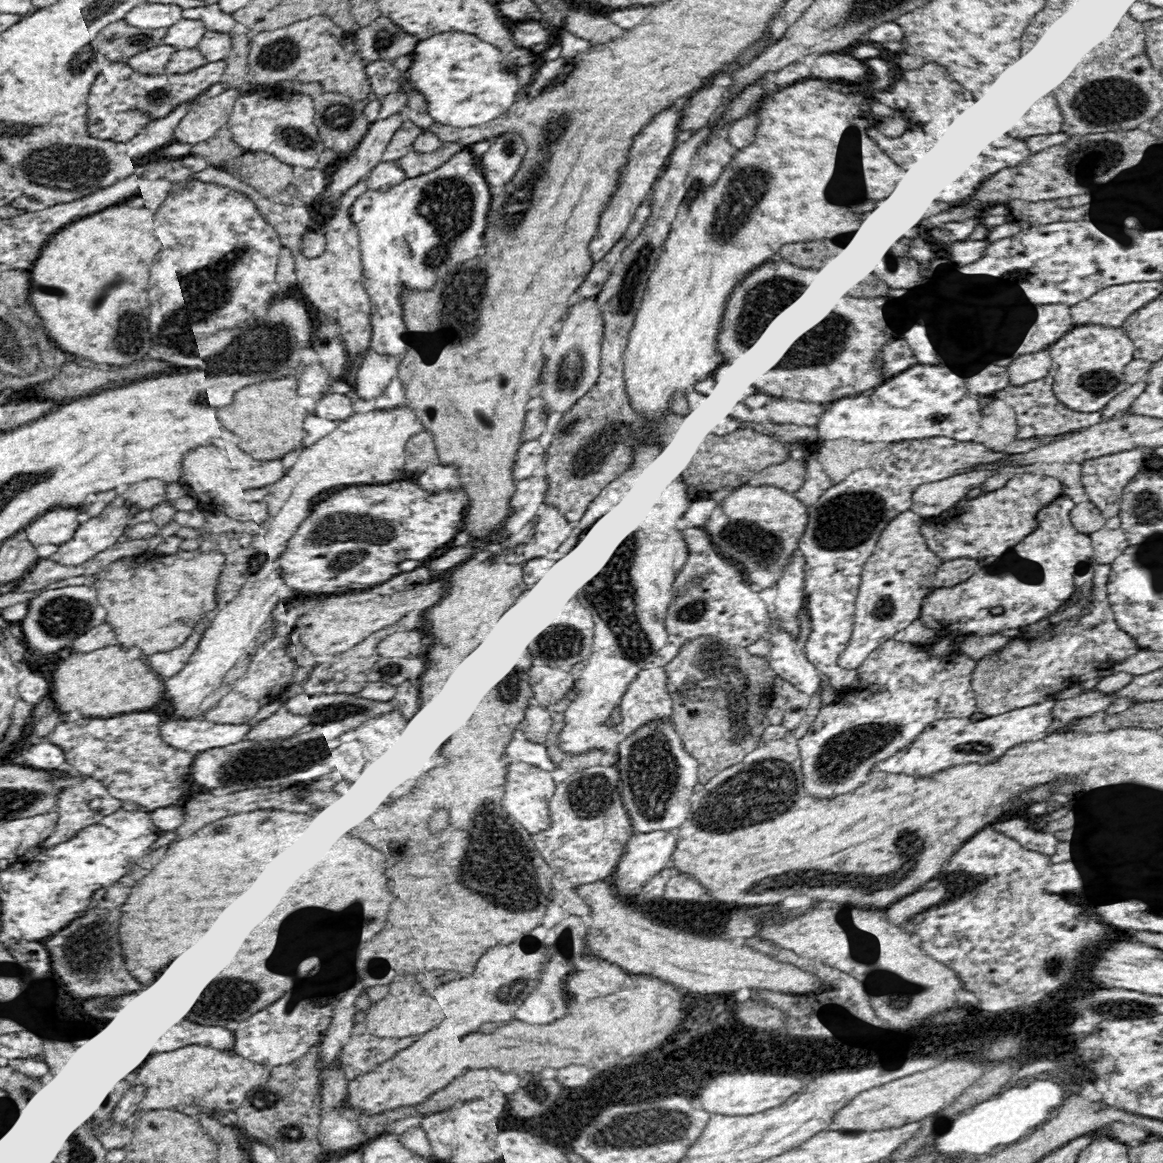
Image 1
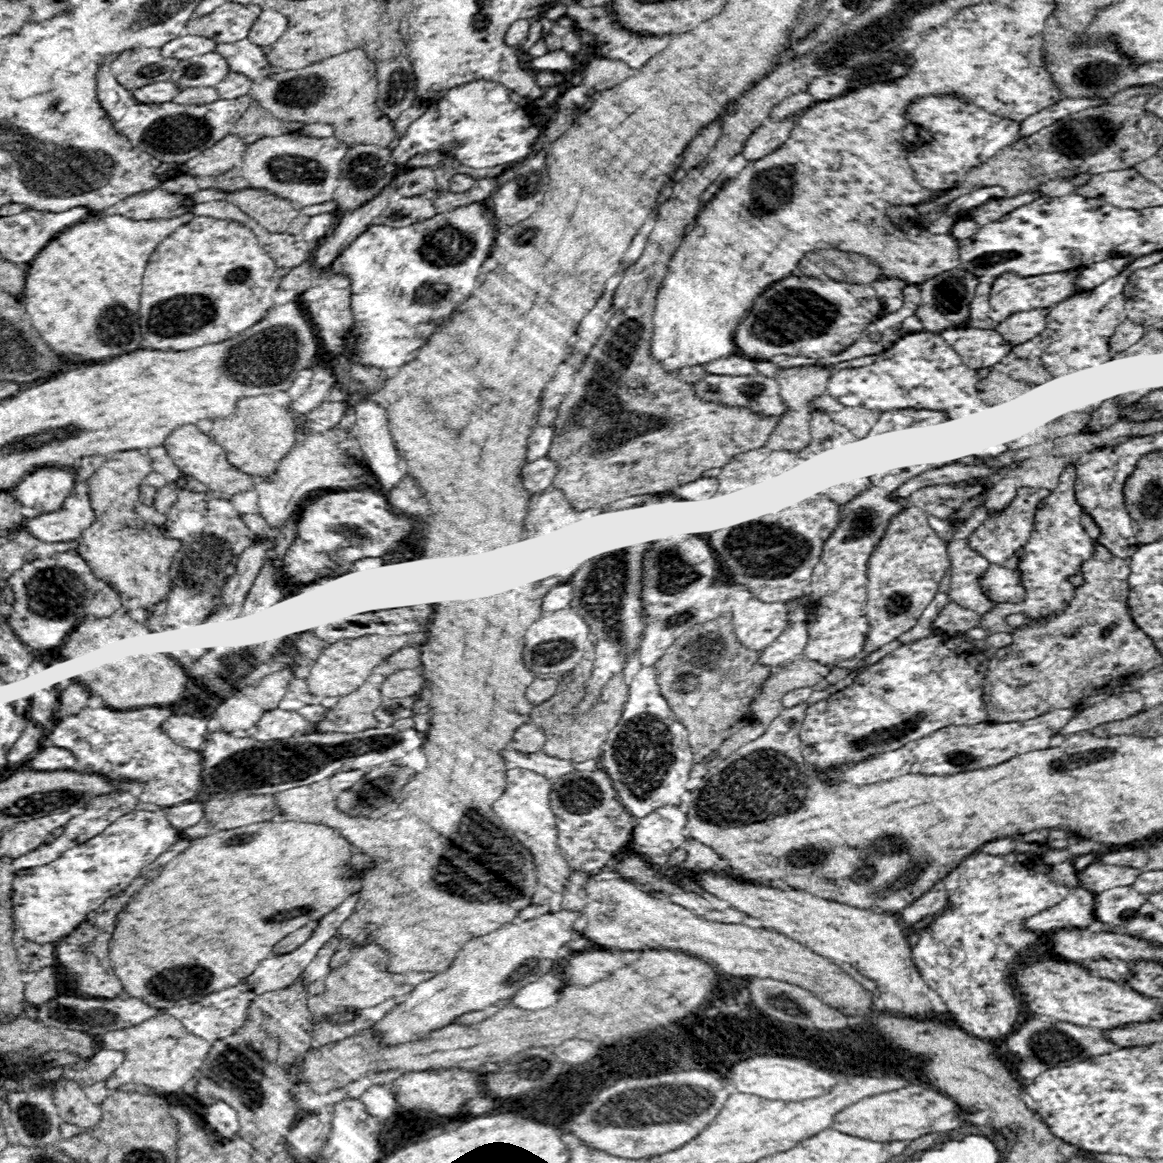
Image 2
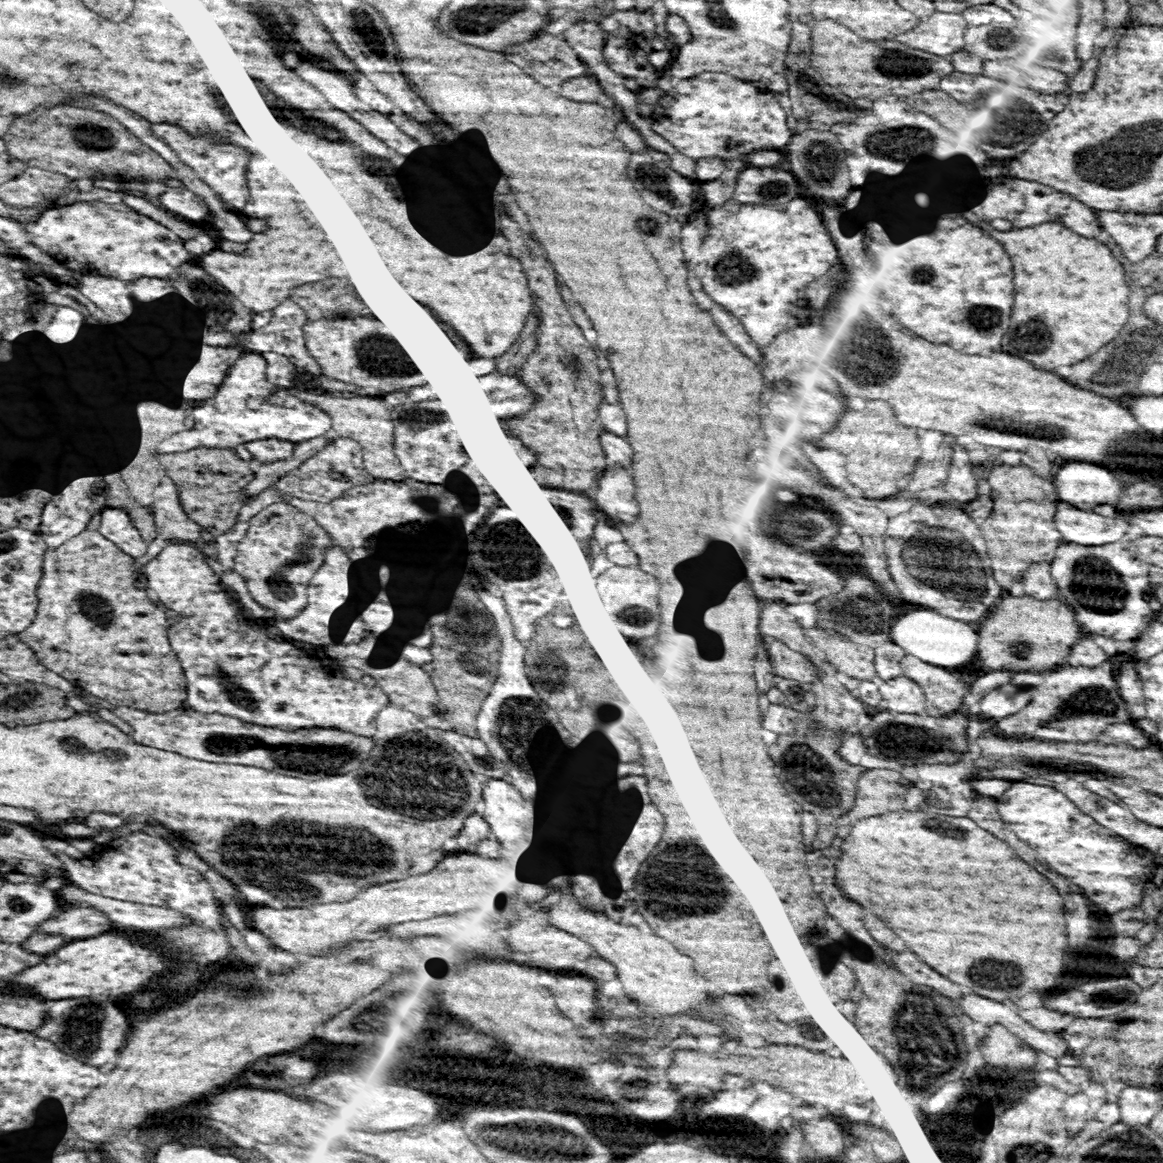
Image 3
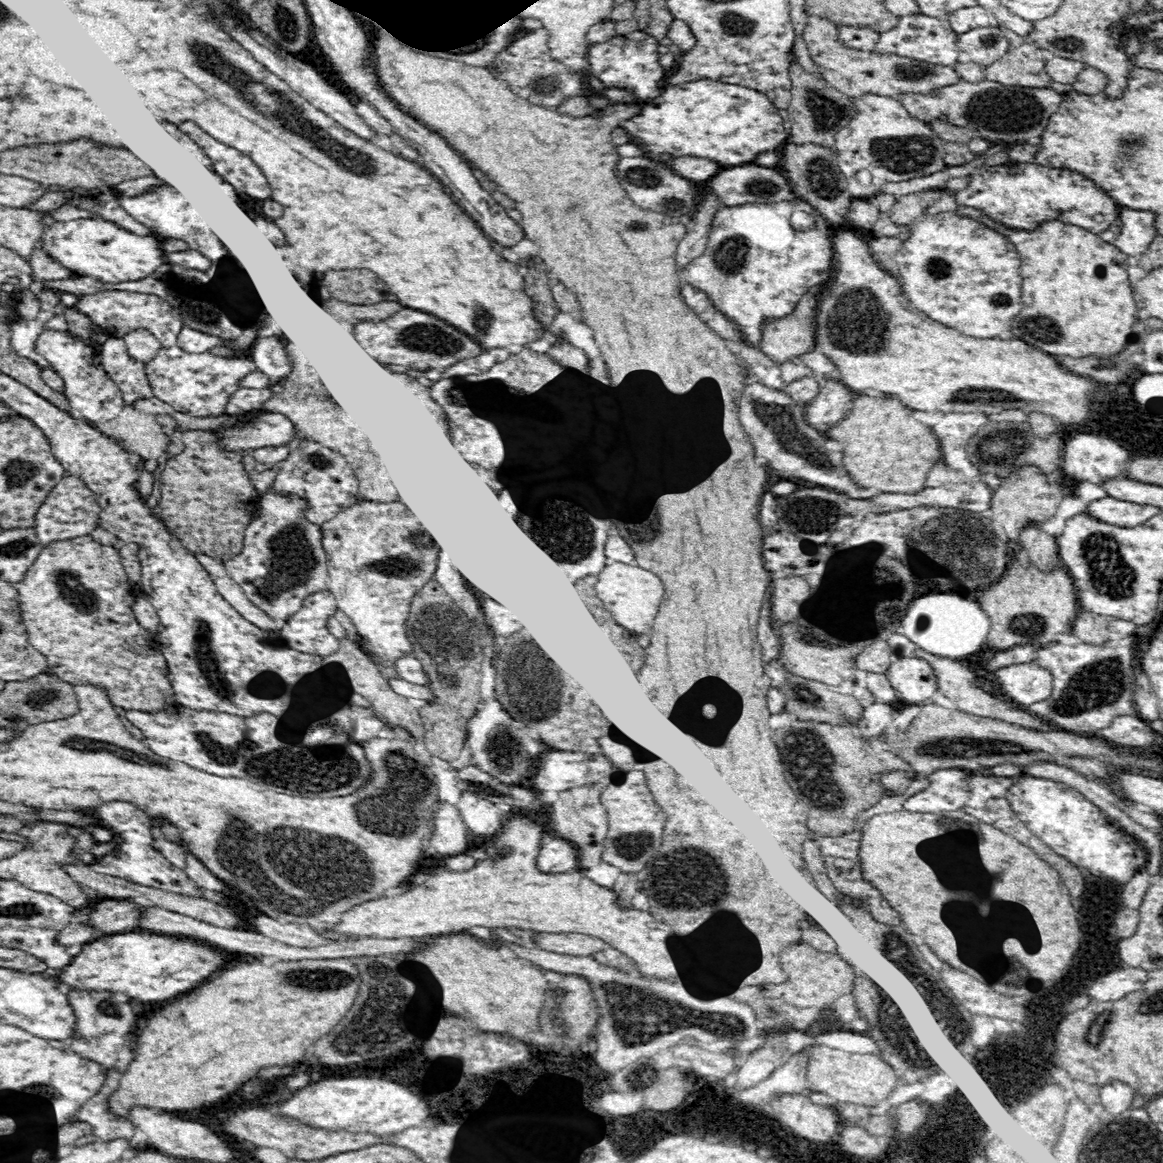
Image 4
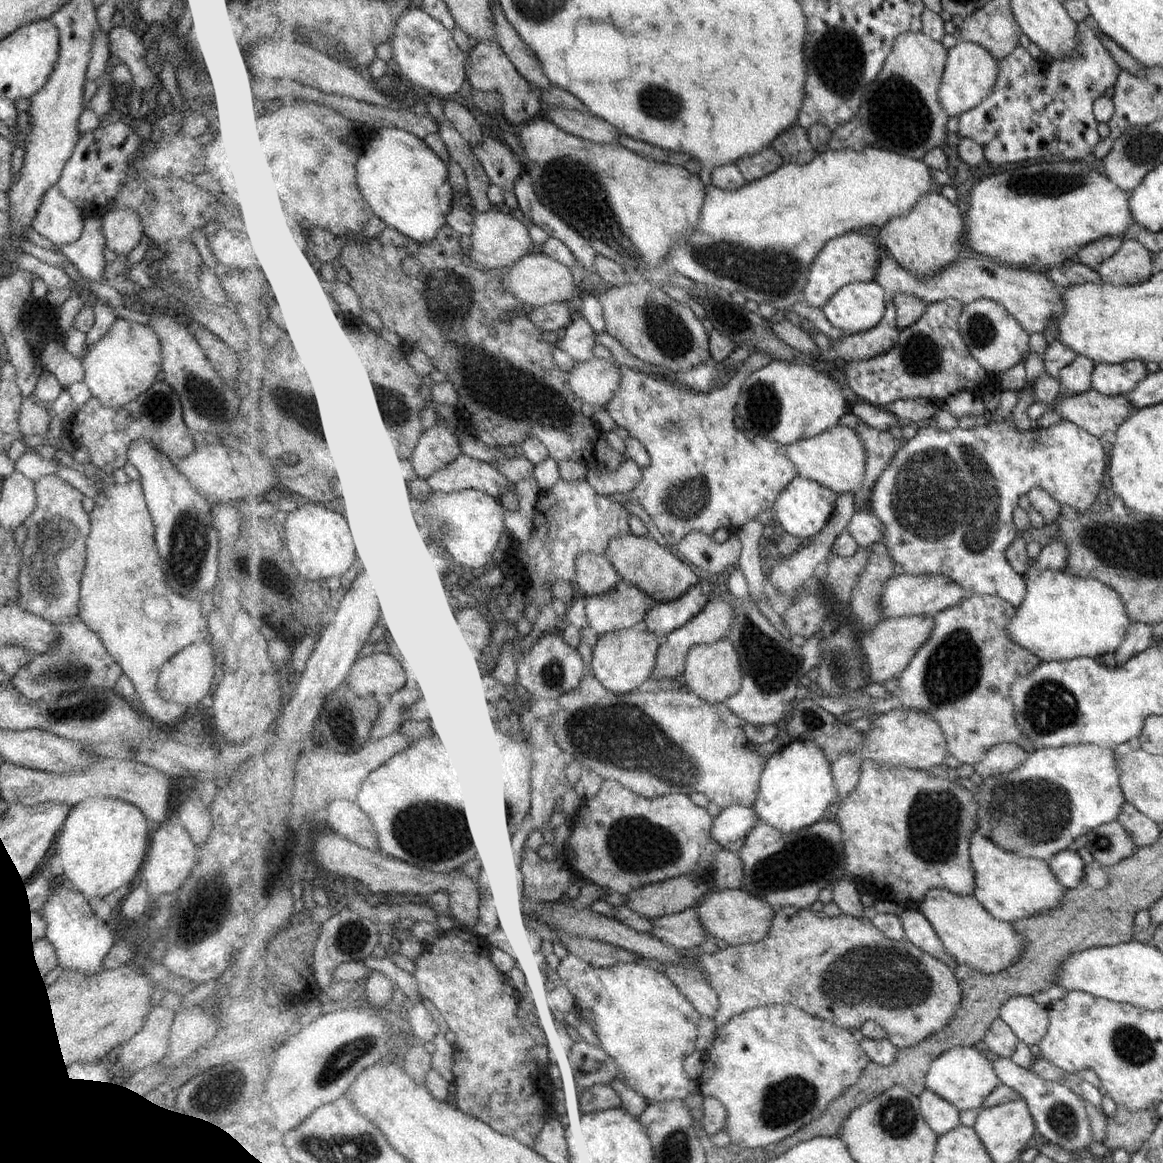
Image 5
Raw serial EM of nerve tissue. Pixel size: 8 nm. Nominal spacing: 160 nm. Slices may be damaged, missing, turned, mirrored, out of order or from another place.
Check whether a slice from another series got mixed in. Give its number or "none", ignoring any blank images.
5

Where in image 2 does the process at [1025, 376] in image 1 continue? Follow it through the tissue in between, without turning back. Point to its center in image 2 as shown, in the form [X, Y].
[1024, 326]

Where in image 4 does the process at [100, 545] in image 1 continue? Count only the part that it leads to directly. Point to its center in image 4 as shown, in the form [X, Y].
[1112, 511]

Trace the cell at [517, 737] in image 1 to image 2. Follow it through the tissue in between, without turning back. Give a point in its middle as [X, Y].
[538, 762]

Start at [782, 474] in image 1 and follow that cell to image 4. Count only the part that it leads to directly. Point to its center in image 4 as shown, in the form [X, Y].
[353, 435]

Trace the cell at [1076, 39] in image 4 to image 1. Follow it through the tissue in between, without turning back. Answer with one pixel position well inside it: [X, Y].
[119, 42]

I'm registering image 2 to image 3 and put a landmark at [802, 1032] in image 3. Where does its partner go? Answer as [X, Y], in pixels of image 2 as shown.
[345, 1016]

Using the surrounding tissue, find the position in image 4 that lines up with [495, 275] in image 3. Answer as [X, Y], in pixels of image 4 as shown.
[488, 281]

